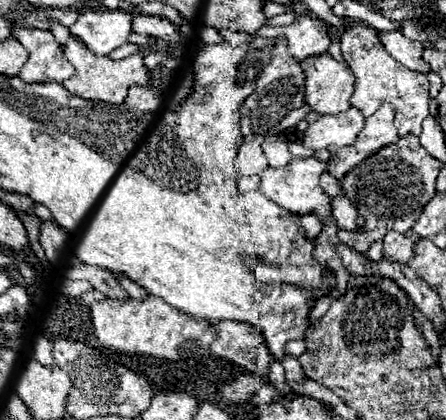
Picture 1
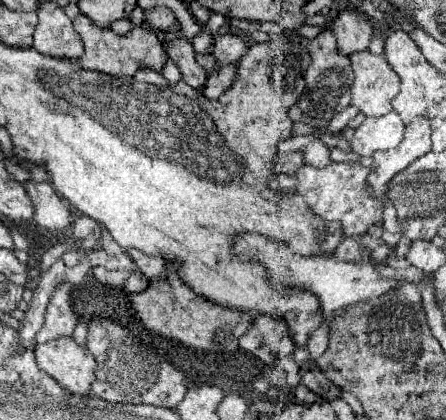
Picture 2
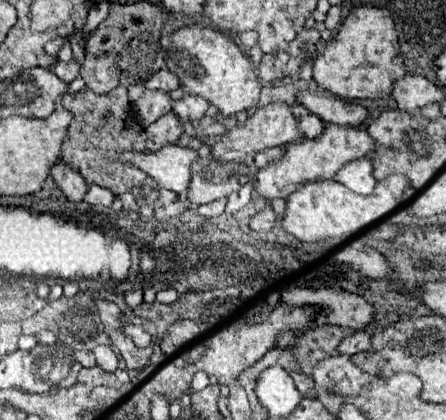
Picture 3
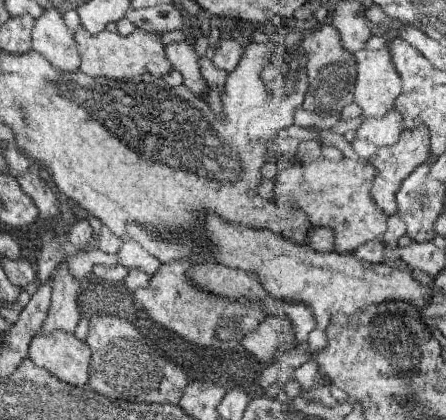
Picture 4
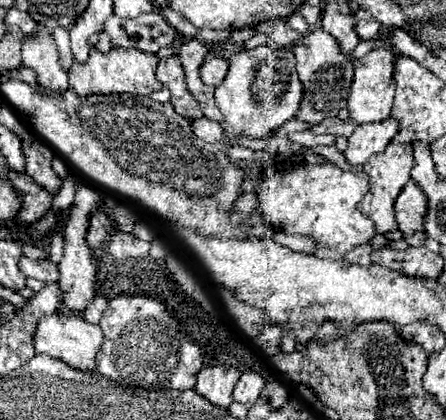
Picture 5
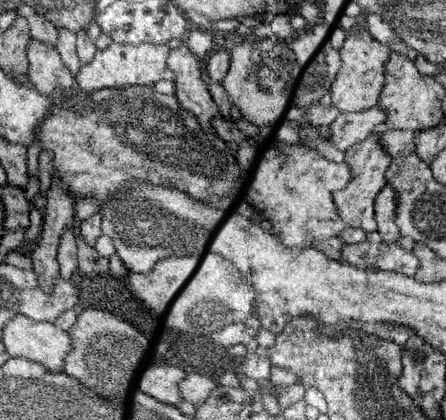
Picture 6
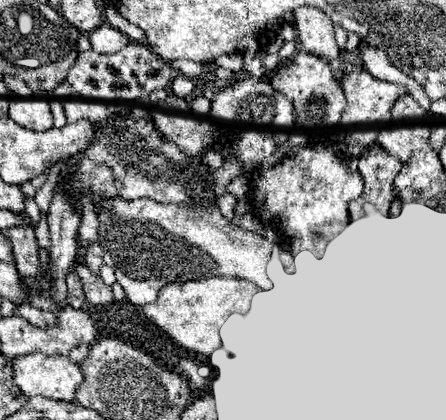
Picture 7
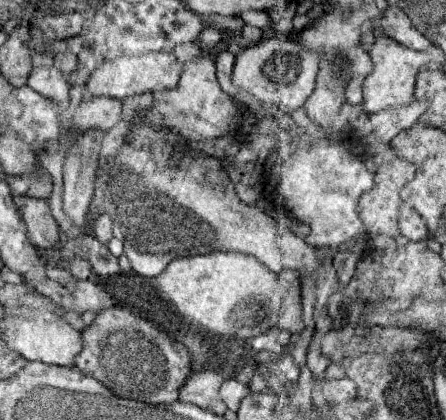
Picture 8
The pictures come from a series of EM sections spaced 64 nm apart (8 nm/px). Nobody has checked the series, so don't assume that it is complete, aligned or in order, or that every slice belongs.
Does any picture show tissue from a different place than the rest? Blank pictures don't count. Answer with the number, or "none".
3

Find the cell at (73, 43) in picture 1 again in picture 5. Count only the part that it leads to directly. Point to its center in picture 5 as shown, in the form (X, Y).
(121, 72)

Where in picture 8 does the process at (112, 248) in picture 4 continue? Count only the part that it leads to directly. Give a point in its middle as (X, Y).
(103, 224)

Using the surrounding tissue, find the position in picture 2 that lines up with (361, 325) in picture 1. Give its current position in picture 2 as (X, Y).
(383, 327)

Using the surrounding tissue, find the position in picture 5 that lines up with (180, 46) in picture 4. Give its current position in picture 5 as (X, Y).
(166, 60)

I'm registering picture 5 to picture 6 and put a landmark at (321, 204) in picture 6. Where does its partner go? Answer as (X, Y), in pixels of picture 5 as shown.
(344, 215)

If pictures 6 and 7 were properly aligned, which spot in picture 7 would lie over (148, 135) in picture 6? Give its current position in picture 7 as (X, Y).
(135, 156)

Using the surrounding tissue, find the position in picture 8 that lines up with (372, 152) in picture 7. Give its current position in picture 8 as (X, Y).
(388, 153)

